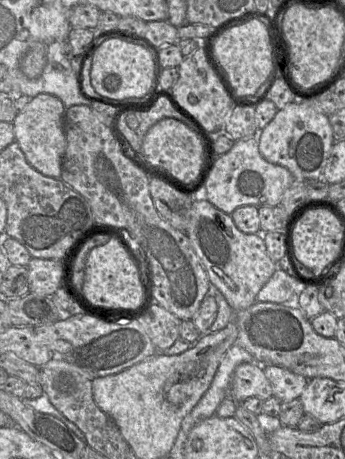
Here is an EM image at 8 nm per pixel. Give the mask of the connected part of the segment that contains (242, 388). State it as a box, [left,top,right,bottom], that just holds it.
[230,362,272,403]

